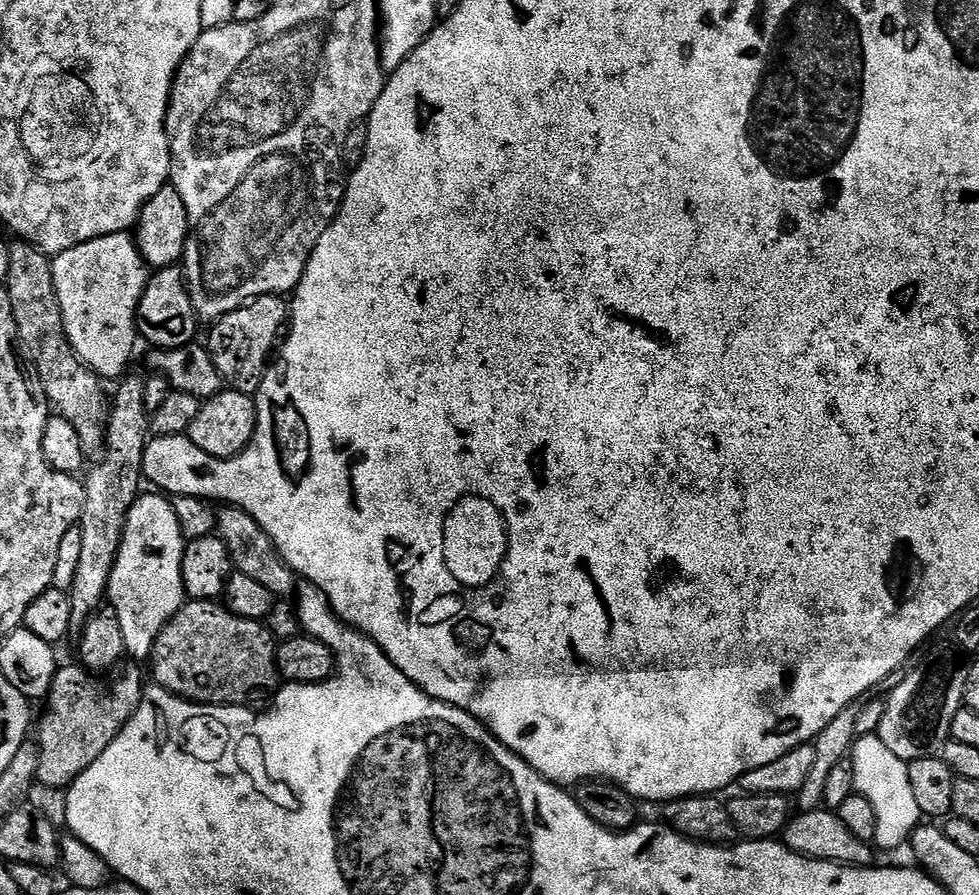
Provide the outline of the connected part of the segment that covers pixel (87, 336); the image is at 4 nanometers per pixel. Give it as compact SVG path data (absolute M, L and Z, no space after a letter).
M119 232L82 242L54 257L52 273L64 329L80 361L101 378L123 377L138 341L136 307L150 275L135 239L128 232Z

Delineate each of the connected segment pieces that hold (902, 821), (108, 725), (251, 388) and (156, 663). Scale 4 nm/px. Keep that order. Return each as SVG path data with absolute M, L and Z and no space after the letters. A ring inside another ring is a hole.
M879 735L859 737L856 743L852 745L850 759L854 770L856 792L864 796L866 802L870 802L870 806L874 806L874 815L878 817L878 834L874 841L875 847L877 849L900 848L903 844L905 847L911 841L913 832L922 823L918 802L914 799L914 790L910 786L907 763L902 758L898 758L898 754L894 754L894 750L890 750L890 746L886 746L886 742L882 742Z
M61 663L54 674L40 729L35 729L34 743L38 754L35 779L48 788L67 789L114 742L126 722L138 710L144 697L146 681L139 667L130 666L121 676L109 682L108 688L99 684L97 677L79 663ZM96 679L96 680L95 680ZM48 704L48 705L47 705ZM36 734L36 737L35 737Z
M283 295L260 296L257 300L253 300L244 305L242 308L236 308L230 314L221 316L219 320L211 325L212 333L206 339L206 347L210 358L214 362L214 366L218 370L221 381L231 391L246 392L255 394L260 390L260 381L264 379L266 369L269 367L268 355L277 347L278 341L282 336L282 329L290 320L290 304Z
M188 600L170 618L153 644L150 665L159 687L193 704L256 706L276 695L282 681L276 665L277 641L261 621L238 618L223 603L211 600Z

